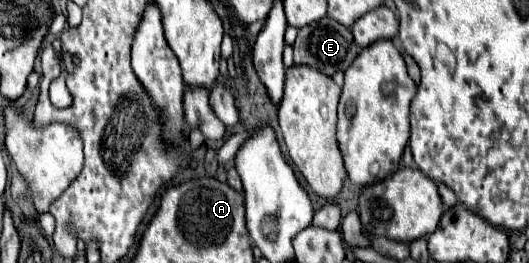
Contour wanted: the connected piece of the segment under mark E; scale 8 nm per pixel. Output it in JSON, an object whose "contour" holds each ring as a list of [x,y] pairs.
{"contour":[[[323,17],[317,23],[305,25],[299,29],[297,41],[295,41],[295,63],[297,65],[309,65],[313,69],[319,69],[321,73],[333,77],[337,71],[345,71],[353,59],[359,55],[361,47],[355,45],[355,39],[351,35],[351,31],[347,27],[343,27],[341,23]]]}

